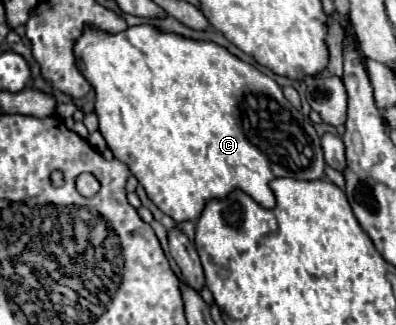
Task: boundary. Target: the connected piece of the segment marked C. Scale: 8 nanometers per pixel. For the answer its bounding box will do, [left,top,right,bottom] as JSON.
[74,25,326,223]

